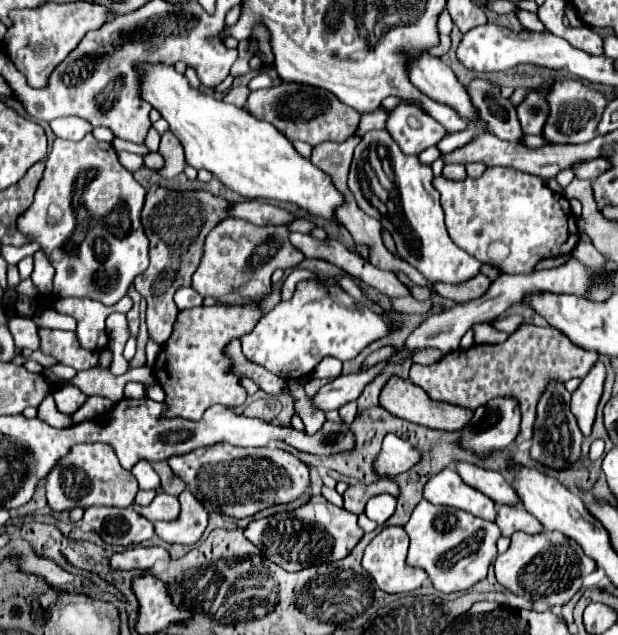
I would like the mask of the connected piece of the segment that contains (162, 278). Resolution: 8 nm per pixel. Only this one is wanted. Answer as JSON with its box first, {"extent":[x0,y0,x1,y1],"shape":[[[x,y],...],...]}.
{"extent":[133,185,229,343],"shape":[[[153,185],[149,189],[149,193],[147,193],[141,219],[143,219],[145,233],[147,233],[147,237],[151,241],[151,245],[149,245],[149,259],[151,259],[151,263],[149,263],[147,271],[141,273],[133,281],[133,285],[147,301],[147,329],[149,329],[149,337],[155,339],[157,343],[165,343],[171,337],[173,319],[177,319],[177,307],[173,303],[173,295],[175,295],[177,289],[191,285],[191,275],[197,269],[197,263],[201,259],[201,243],[205,241],[207,231],[225,217],[225,203],[229,203],[229,201],[219,199],[219,197],[207,193],[207,191],[185,191],[185,193],[179,193],[179,191],[169,191],[165,187]]]}

